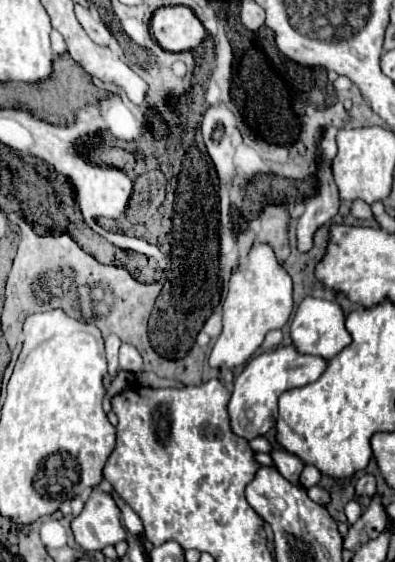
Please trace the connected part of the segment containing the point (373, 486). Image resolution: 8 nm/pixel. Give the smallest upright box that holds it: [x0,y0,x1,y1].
[355,474,377,496]

